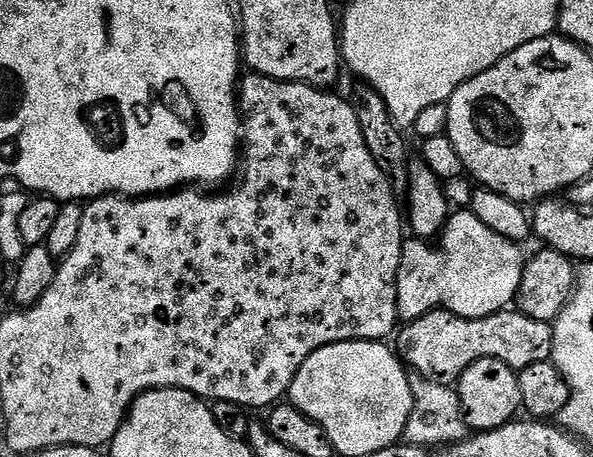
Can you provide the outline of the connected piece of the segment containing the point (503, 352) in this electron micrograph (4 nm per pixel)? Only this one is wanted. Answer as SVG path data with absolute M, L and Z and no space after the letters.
M436 310L398 329L397 355L411 372L419 372L433 382L454 385L481 358L497 358L516 370L533 362L551 360L551 329L551 324L537 322L537 318L529 318L518 310L504 310L489 318L461 318Z

